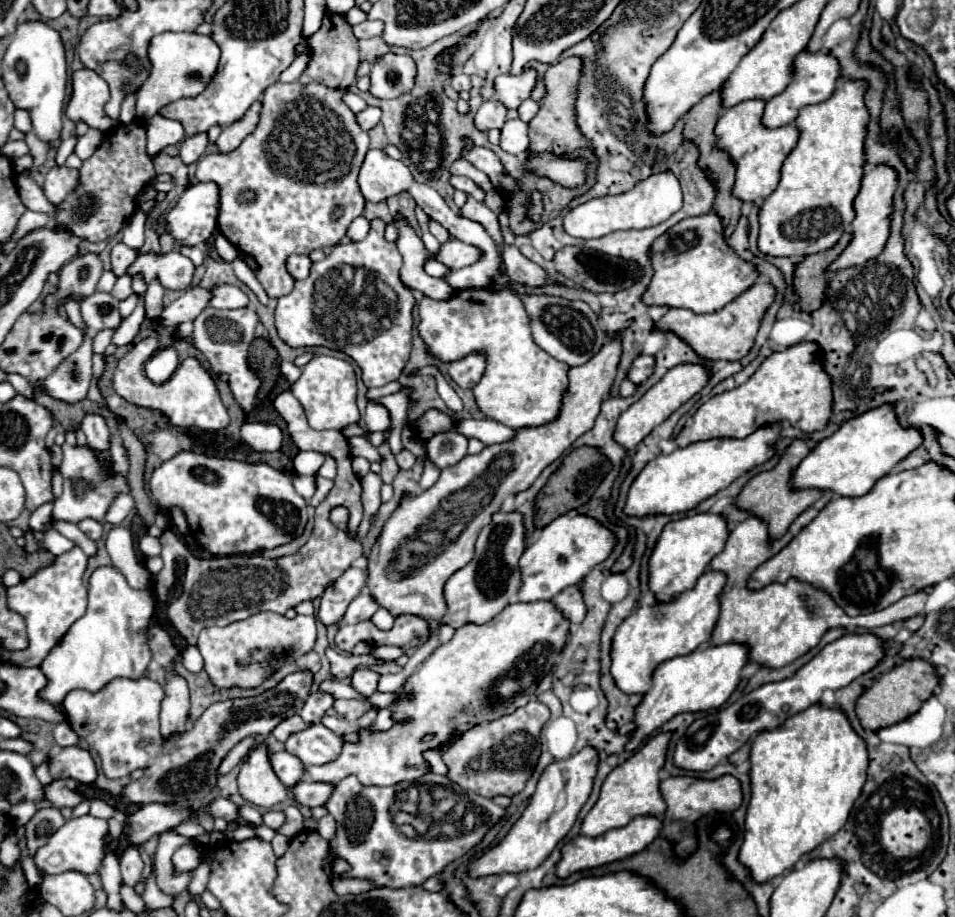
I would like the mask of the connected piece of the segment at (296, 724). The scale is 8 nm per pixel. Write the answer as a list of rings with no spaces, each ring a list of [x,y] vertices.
[[[295,714],[295,716],[291,716],[291,718],[285,718],[279,726],[275,726],[275,730],[271,732],[277,740],[281,740],[281,742],[287,742],[287,738],[291,736],[291,734],[297,734],[297,732],[301,732],[301,730],[305,730],[307,728],[307,722],[303,722],[303,718],[299,718],[299,714]]]

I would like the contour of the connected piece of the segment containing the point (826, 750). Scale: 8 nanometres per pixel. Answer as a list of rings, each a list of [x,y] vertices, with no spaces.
[[[821,702],[805,712],[787,718],[775,730],[763,730],[753,738],[751,748],[751,802],[745,816],[745,842],[739,860],[751,868],[757,882],[767,882],[781,876],[805,852],[817,848],[823,840],[831,838],[847,822],[855,798],[867,780],[867,742],[853,730],[847,714],[839,708],[825,708]]]

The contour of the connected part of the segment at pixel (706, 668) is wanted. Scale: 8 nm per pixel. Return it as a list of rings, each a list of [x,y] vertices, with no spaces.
[[[723,644],[723,646],[707,646],[703,650],[695,650],[685,656],[677,656],[665,660],[653,672],[653,688],[643,696],[641,704],[635,710],[635,732],[627,744],[627,750],[639,748],[647,736],[659,730],[667,720],[681,712],[701,712],[719,708],[727,702],[733,690],[741,682],[741,670],[749,662],[749,646],[747,644]]]

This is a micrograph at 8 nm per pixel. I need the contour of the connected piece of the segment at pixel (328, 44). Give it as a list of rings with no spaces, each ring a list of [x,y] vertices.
[[[325,14],[321,30],[311,38],[313,46],[313,58],[307,66],[307,70],[301,74],[299,82],[319,82],[327,88],[349,88],[357,80],[357,66],[359,66],[359,44],[357,38],[351,32],[351,26],[345,22],[345,18],[339,18],[335,14]]]

